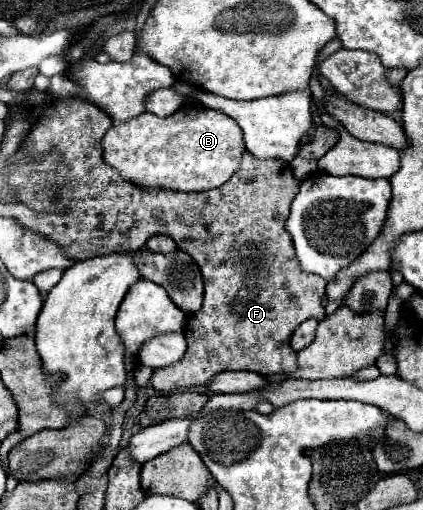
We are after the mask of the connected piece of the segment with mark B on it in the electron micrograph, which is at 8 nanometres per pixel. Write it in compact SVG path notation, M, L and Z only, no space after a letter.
M183 105L171 117L143 113L143 117L135 117L135 121L125 121L123 125L113 123L113 127L103 137L103 149L105 161L135 185L165 187L175 191L207 191L221 187L235 173L235 169L239 167L239 157L245 151L245 143L239 125L225 113L201 105Z

